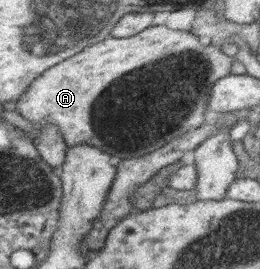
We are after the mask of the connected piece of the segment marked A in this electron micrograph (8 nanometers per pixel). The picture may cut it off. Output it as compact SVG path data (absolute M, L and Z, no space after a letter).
M155 25L134 34L129 37L108 37L100 42L93 42L84 47L78 54L71 56L60 63L60 66L54 66L48 70L48 74L42 74L30 83L28 92L25 92L16 102L18 112L24 120L30 122L32 126L43 128L44 125L56 125L60 134L68 147L81 145L86 143L95 147L103 147L103 142L96 138L92 128L92 107L98 97L118 78L122 78L124 74L130 74L146 64L158 62L173 54L180 52L188 52L200 50L202 48L201 39L197 38L194 33L174 30L166 27L166 25Z

